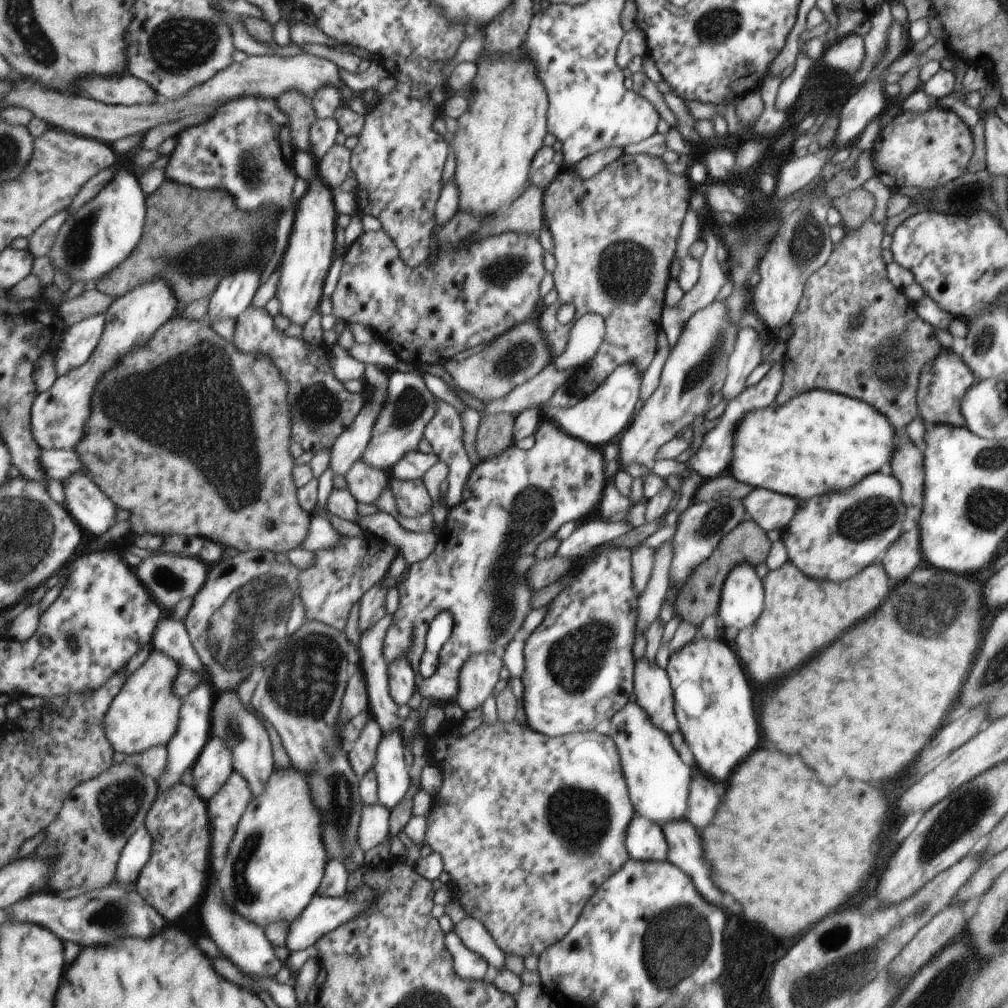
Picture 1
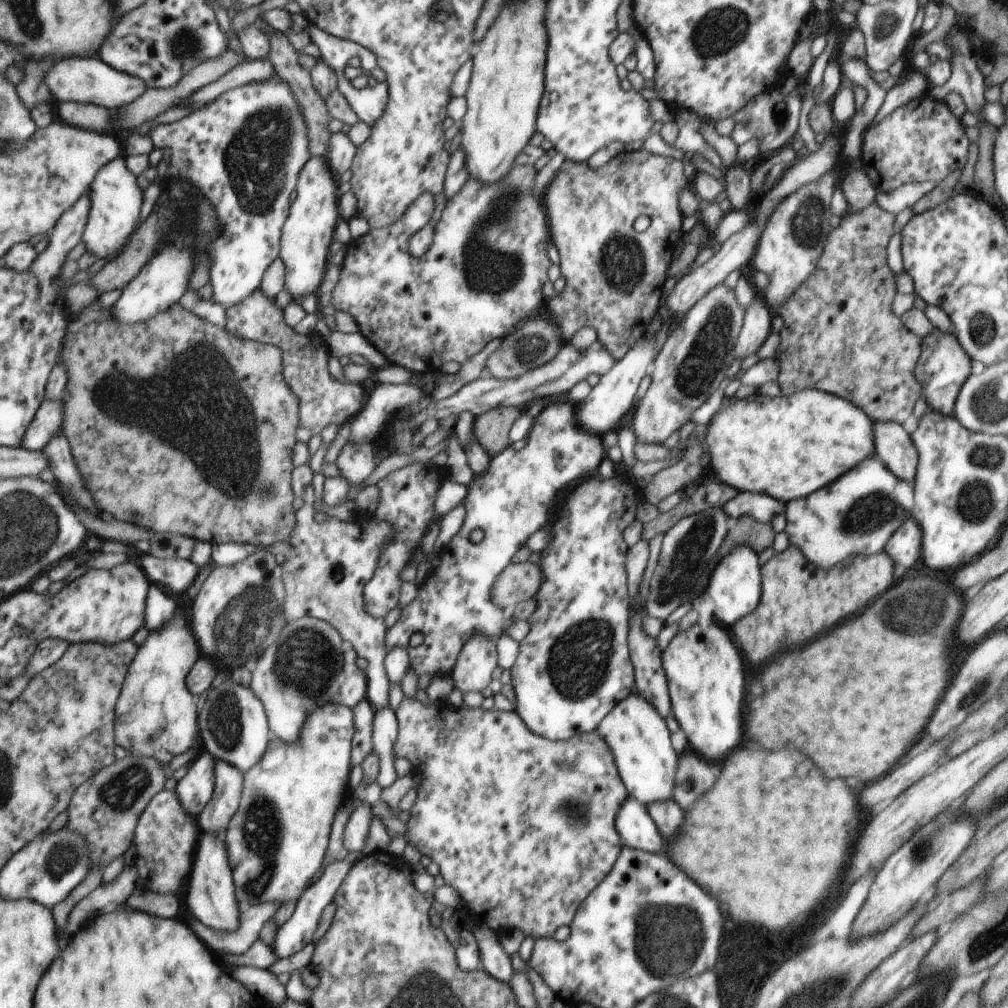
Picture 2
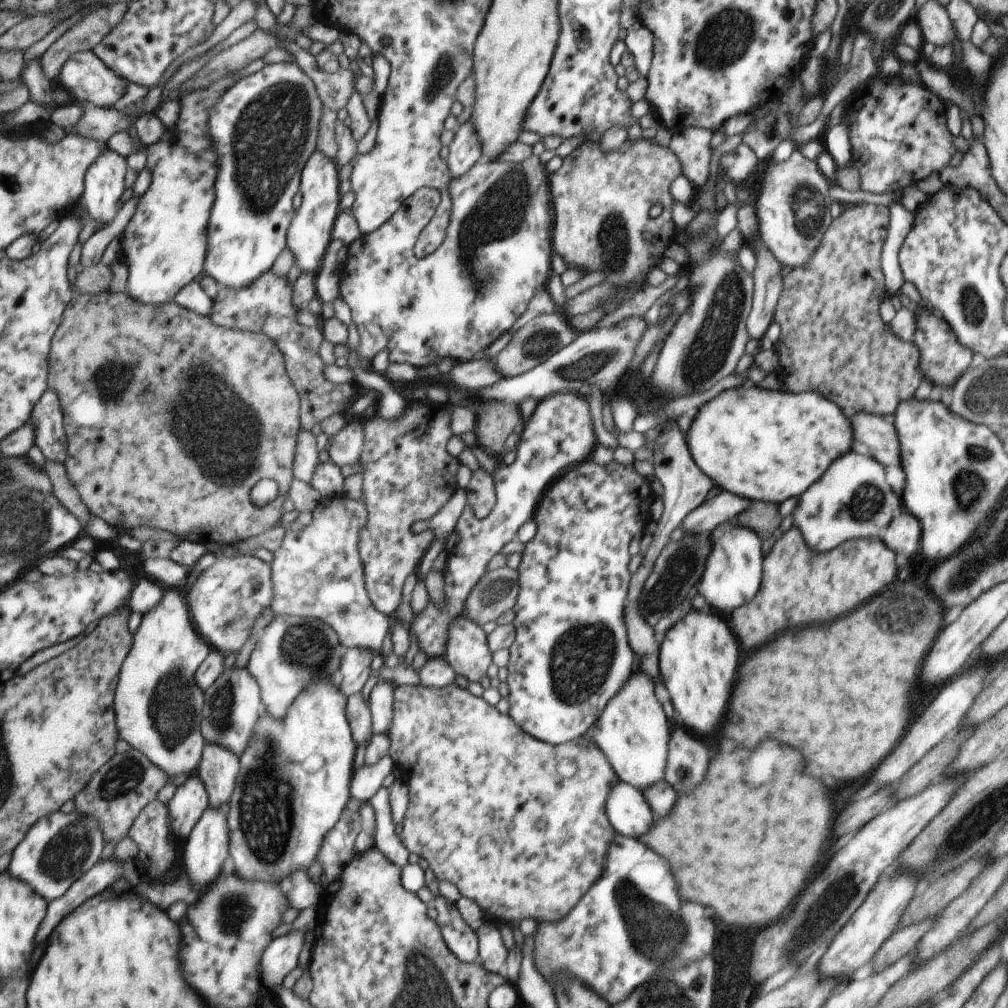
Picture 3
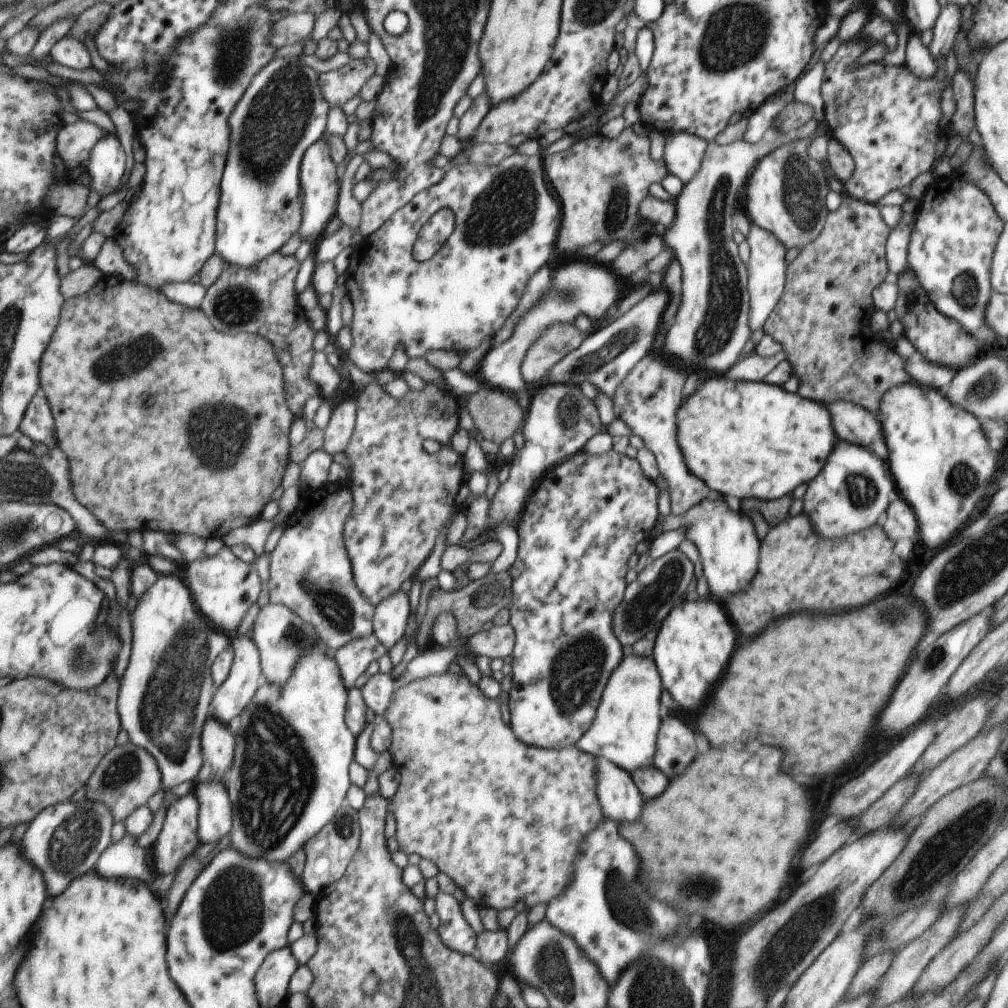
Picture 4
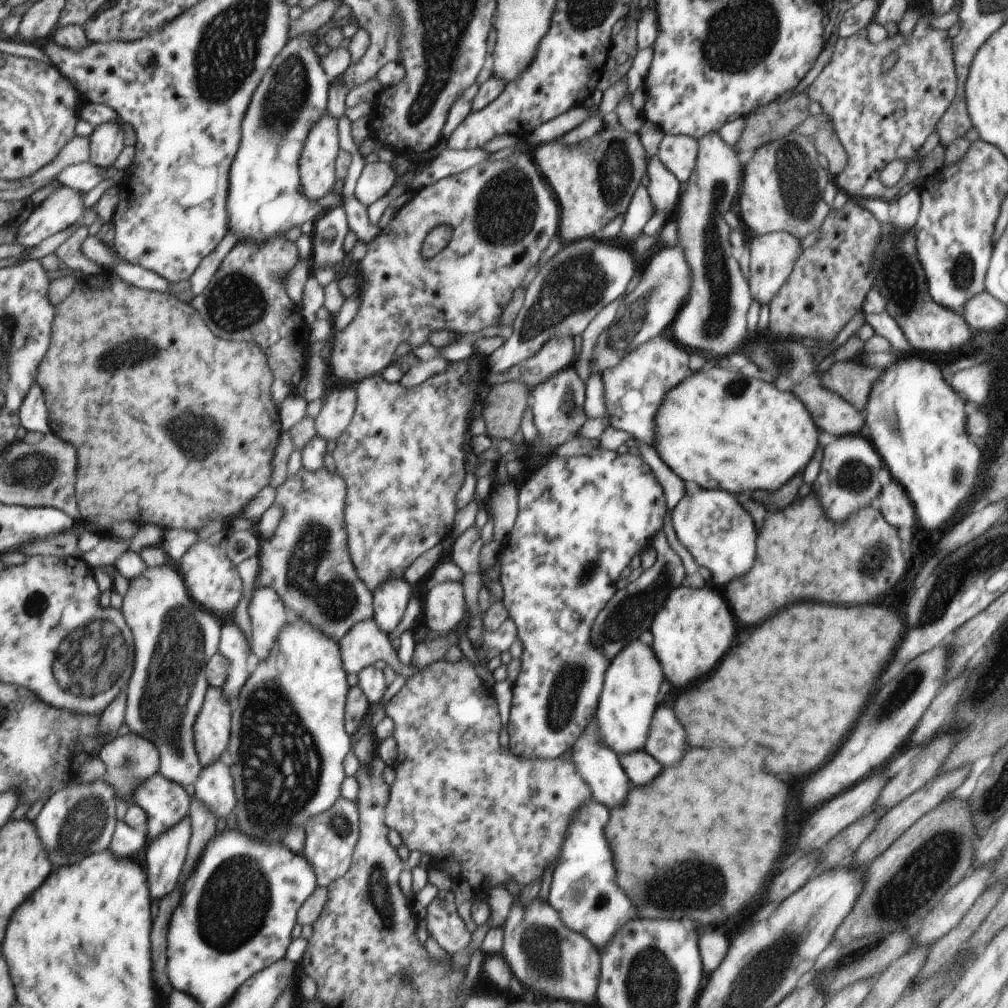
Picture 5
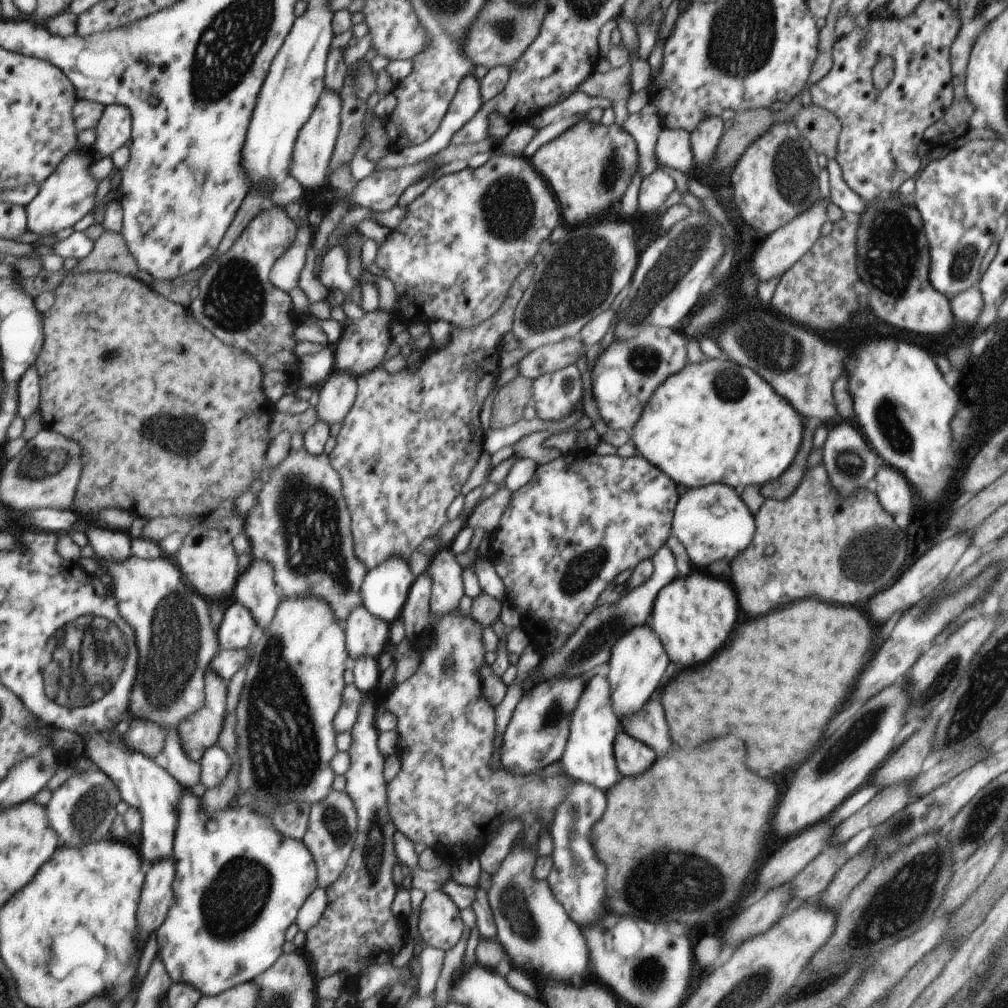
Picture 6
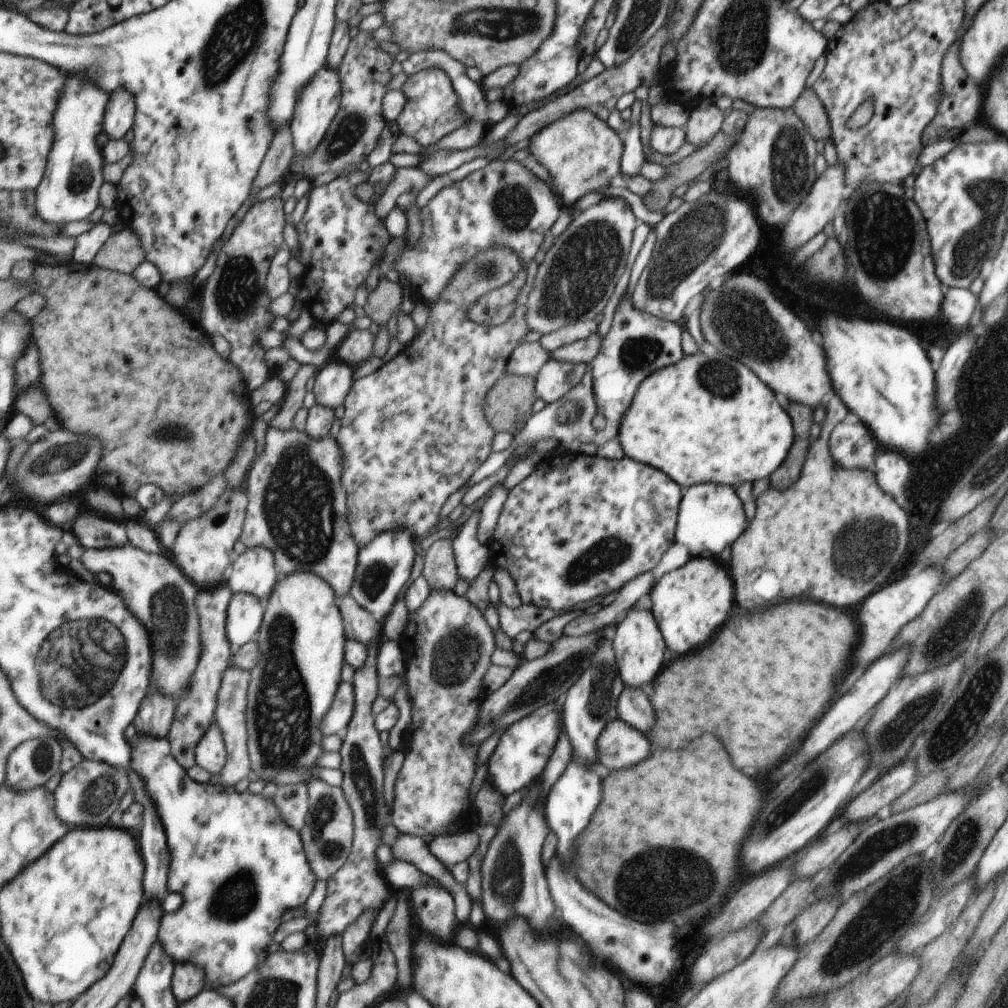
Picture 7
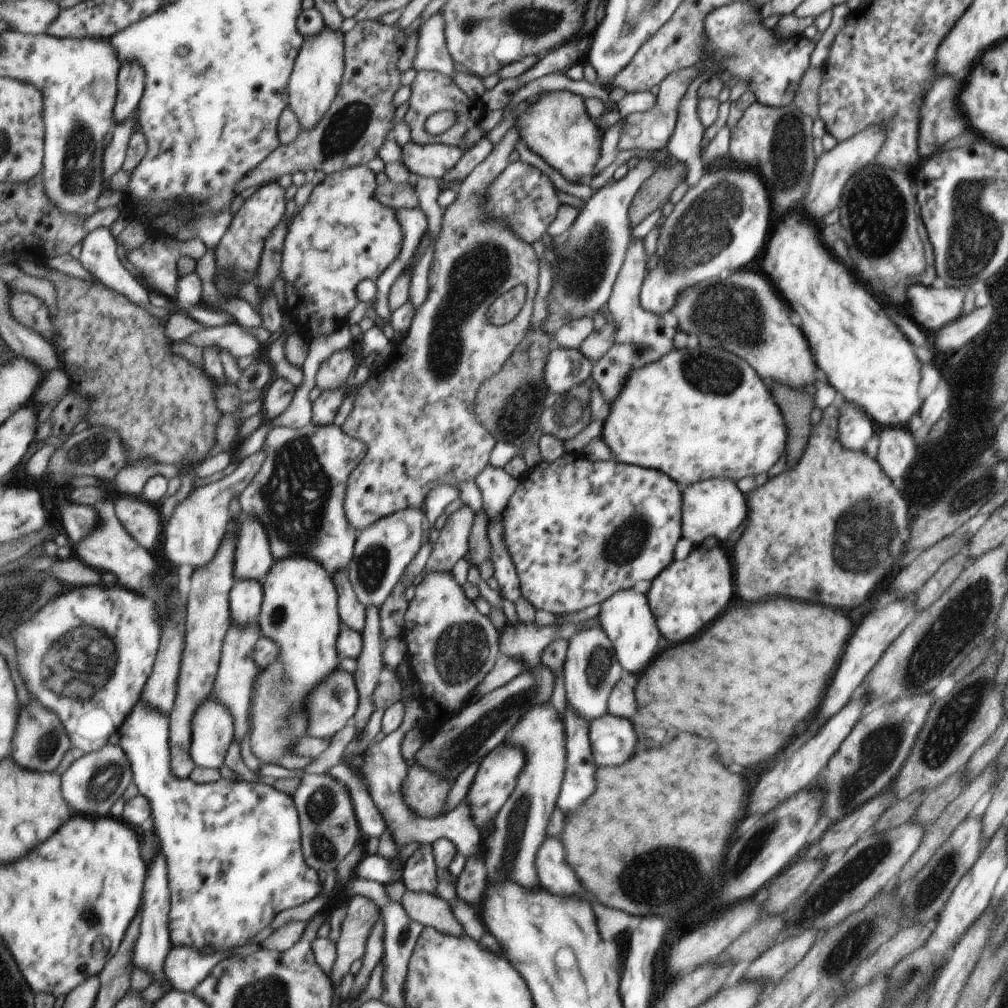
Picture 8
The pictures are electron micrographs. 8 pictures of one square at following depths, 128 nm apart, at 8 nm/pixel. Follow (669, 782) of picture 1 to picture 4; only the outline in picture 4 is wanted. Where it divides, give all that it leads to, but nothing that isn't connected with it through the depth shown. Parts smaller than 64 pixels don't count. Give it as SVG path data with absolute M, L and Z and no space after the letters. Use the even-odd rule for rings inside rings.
M628 654L623 662L612 672L598 715L591 724L590 730L576 742L576 748L606 758L618 768L630 773L632 770L652 766L656 754L656 740L660 730L660 694L662 683L660 673L653 657Z

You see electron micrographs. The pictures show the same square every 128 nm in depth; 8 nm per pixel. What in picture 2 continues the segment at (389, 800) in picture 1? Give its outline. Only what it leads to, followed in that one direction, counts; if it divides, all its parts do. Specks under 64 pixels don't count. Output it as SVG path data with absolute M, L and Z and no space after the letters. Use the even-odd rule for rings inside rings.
M388 706L376 712L373 723L375 754L379 761L377 784L382 788L391 787L398 778L394 767L394 746L399 734L395 712Z

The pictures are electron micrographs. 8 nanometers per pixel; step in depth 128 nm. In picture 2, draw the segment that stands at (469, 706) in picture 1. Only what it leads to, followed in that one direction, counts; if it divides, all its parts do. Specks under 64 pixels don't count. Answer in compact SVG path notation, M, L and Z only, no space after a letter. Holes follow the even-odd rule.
M475 635L463 648L455 667L451 672L453 686L460 690L463 695L468 692L482 693L493 682L492 673L498 666L497 664L497 644L492 639L485 638L483 635Z

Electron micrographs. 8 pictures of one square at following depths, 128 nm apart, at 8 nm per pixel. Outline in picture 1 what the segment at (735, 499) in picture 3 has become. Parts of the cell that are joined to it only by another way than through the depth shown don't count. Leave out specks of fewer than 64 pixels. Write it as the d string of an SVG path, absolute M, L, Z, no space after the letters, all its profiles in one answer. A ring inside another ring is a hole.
M755 488L742 498L744 512L752 517L752 521L768 530L784 530L788 526L799 500L791 496L782 496L772 490Z

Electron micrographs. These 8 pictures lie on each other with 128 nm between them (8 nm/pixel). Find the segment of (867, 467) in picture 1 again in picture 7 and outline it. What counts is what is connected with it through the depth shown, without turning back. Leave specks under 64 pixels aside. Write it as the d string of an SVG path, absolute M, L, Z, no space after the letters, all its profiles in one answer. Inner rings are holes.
M696 352L684 356L676 364L654 370L646 380L642 380L630 408L620 420L618 440L626 456L660 469L684 488L700 482L720 482L738 488L742 482L770 476L786 460L794 444L794 426L790 416L776 402L770 386L750 368L742 366L740 360L720 353L708 358L706 354Z

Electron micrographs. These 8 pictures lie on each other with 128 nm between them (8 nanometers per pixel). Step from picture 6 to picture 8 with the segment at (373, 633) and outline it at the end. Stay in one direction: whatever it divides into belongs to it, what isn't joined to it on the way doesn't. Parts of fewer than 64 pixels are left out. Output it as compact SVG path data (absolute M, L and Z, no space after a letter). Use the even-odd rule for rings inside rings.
M349 569L336 574L335 583L339 588L339 611L344 626L361 633L366 620L366 607L356 598L352 590L352 580Z

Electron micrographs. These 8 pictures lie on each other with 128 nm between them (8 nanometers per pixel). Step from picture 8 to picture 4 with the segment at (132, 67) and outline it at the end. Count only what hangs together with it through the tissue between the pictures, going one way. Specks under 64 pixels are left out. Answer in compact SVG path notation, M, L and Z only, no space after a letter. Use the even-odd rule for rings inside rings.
M108 132L106 138L94 148L92 160L86 169L92 174L92 180L94 180L92 187L106 198L120 188L128 172L126 166L128 166L128 154L120 138Z

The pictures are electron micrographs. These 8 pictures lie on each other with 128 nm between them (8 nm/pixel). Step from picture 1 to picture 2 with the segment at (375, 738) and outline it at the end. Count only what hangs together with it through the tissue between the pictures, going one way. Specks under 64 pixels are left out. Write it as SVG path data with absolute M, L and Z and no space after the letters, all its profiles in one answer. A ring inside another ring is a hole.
M362 700L354 709L356 732L352 744L352 767L362 766L372 754L374 712L367 700Z

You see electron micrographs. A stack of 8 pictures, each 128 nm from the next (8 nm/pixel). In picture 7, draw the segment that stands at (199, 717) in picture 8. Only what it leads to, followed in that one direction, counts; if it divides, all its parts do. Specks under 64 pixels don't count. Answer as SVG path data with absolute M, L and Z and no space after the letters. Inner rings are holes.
M217 719L198 746L197 762L212 774L221 774L224 767L227 766L228 759L226 738L224 738L224 732L222 732Z

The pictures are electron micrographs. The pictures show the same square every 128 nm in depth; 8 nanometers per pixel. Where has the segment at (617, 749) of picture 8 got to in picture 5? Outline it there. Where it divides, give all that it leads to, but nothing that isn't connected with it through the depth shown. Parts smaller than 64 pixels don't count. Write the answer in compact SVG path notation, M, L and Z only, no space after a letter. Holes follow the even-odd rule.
M645 750L624 754L624 756L619 757L619 761L634 786L650 784L662 772L660 764Z

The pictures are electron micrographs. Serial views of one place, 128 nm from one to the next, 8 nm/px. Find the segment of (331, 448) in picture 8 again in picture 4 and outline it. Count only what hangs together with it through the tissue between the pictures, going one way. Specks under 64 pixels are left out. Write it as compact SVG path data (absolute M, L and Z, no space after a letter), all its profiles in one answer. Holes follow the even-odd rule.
M302 484L304 510L300 520L296 520L283 533L278 546L272 552L270 566L270 599L276 604L286 604L302 620L307 620L318 628L320 638L331 648L344 648L354 638L364 638L375 632L375 606L370 604L355 583L351 549L347 543L347 524L352 518L355 504L354 493L350 486L340 491L329 492L328 487L311 488Z

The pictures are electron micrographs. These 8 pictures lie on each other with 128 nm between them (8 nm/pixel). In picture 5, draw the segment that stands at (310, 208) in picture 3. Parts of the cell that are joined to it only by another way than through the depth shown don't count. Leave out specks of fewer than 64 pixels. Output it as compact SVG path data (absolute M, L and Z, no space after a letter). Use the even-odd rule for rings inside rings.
M326 114L314 124L301 160L304 193L312 200L326 198L338 179L337 163L340 151L338 118Z

